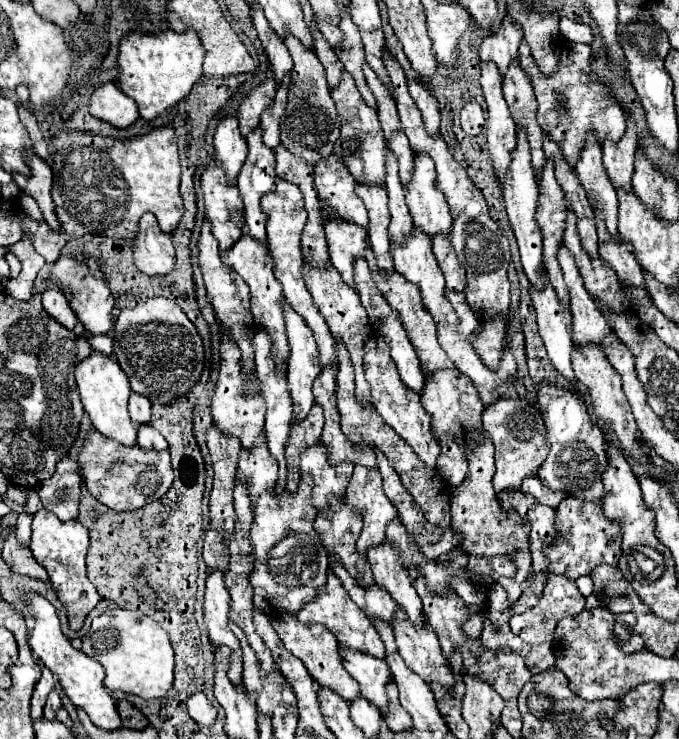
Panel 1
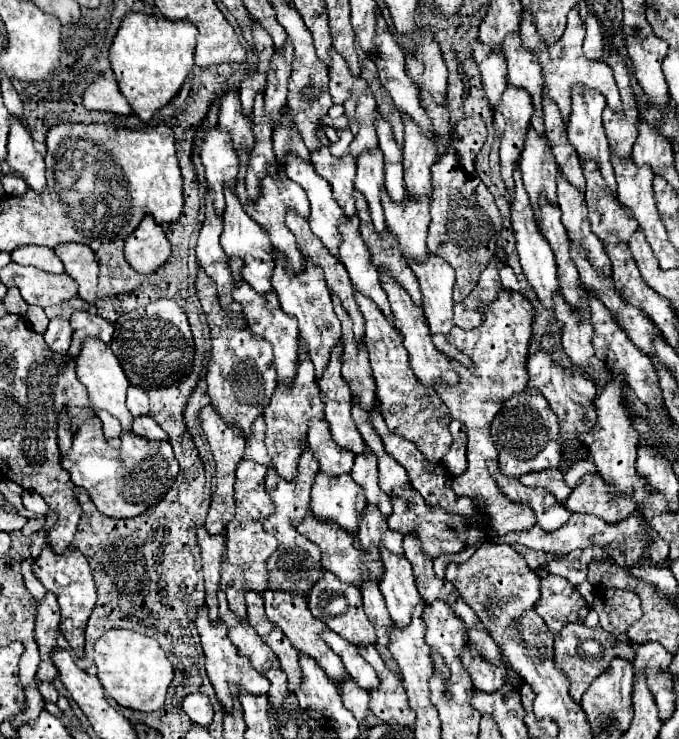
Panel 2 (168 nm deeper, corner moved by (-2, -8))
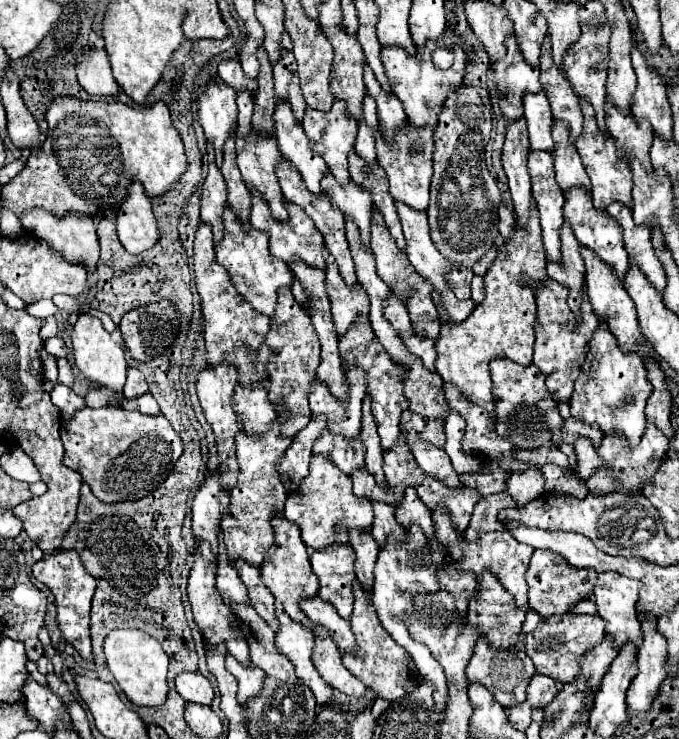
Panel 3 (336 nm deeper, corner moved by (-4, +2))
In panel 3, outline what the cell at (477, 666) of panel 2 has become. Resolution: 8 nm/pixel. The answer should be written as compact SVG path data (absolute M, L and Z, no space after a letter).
M483 574L483 578L479 578L477 582L477 596L471 598L471 606L467 610L467 622L471 626L479 626L493 646L509 648L517 642L523 630L525 614L527 610L515 610L515 606L511 606L511 594L507 594L507 590L499 586L499 580L493 574Z

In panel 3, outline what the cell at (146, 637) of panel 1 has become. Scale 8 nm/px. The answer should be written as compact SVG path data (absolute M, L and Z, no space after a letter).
M113 630L105 638L105 658L107 666L113 672L115 680L119 682L125 696L135 706L159 706L167 700L167 654L163 652L161 644L141 630Z

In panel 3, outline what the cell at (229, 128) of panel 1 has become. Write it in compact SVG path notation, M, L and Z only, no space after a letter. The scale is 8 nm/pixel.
M239 58L221 60L221 64L217 66L217 74L219 74L219 78L221 78L225 84L229 84L231 88L235 88L237 92L239 92L239 90L249 90L251 94L255 92L257 80L247 78L247 74L243 74L243 68L239 66Z

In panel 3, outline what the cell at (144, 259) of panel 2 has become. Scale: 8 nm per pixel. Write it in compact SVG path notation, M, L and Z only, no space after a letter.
M131 182L131 186L127 186L127 198L121 202L117 212L117 234L123 248L131 254L141 254L159 240L151 200L139 182Z

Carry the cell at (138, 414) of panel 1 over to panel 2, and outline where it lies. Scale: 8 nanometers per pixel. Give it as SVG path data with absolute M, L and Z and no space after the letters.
M131 386L129 392L127 392L127 408L129 412L139 418L139 416L147 416L149 414L149 400L147 400L147 392L137 388L137 386Z

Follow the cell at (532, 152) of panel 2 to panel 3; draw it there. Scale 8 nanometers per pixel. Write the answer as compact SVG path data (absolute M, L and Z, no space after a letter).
M543 90L539 94L525 94L523 96L525 120L529 126L529 142L535 150L553 150L551 138L551 106Z

